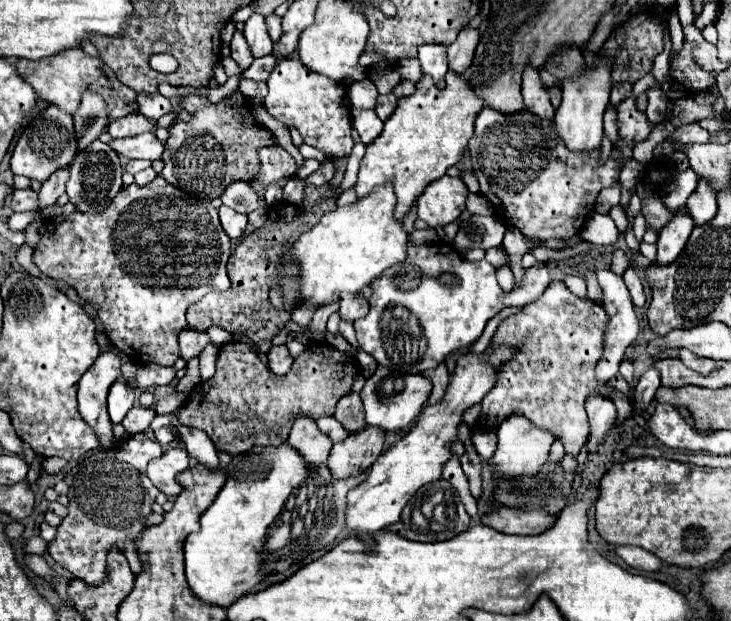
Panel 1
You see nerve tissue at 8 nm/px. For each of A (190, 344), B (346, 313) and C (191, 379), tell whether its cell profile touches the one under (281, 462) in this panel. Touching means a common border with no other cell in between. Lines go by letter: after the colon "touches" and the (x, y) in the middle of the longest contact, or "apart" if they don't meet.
A: apart
B: apart
C: apart

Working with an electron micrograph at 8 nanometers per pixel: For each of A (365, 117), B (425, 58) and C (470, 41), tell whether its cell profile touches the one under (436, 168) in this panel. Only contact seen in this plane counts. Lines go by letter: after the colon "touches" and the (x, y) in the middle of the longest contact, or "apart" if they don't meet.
A: touches (378, 136)
B: touches (434, 82)
C: touches (455, 73)

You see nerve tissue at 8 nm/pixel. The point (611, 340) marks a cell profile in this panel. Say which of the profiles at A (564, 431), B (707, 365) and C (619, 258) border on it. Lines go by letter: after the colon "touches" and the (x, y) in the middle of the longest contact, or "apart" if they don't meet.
A: touches (604, 342)
B: apart
C: touches (614, 272)

